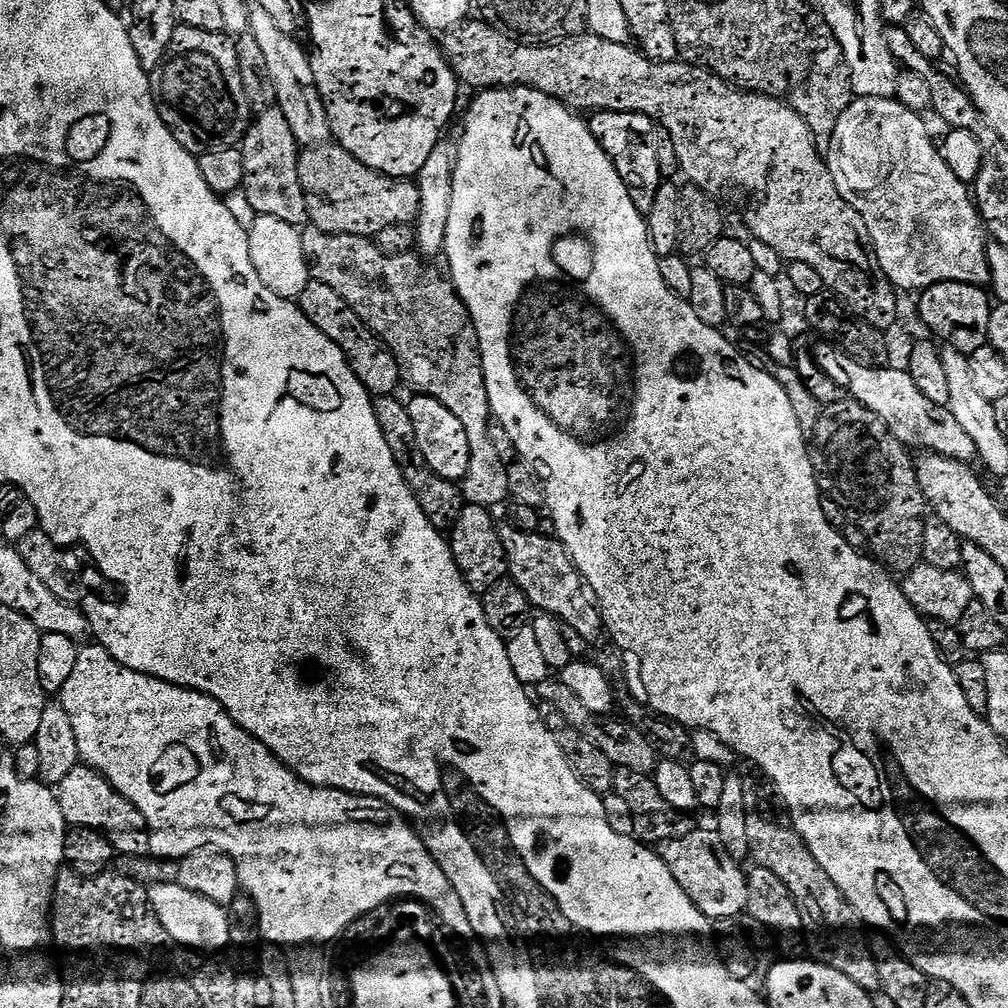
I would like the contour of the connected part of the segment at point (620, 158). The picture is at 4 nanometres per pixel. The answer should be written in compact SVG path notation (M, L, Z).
M594 112L587 117L586 123L590 134L594 134L594 138L602 146L610 162L614 162L614 170L618 170L634 206L646 218L650 210L654 210L654 198L662 183L661 133L658 131L656 121L641 112Z

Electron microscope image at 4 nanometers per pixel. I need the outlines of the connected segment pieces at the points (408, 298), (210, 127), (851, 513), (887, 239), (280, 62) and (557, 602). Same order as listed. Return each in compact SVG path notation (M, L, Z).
M308 226L302 232L302 246L308 259L311 279L326 282L326 286L338 290L354 314L358 314L369 330L396 355L401 373L406 374L407 383L409 380L417 393L438 398L438 402L442 402L442 406L446 406L446 410L451 410L458 417L458 422L462 422L470 442L470 470L466 470L466 478L462 481L465 501L489 510L495 509L495 504L502 503L504 499L507 501L512 490L508 477L509 465L504 464L504 456L496 449L496 440L492 437L494 417L486 392L478 334L451 279L443 275L440 277L434 269L427 268L419 255L411 252L401 256L386 254L376 245L375 239L366 236L332 234Z
M183 26L177 27L172 47L168 49L164 63L152 80L152 96L162 122L174 134L184 149L193 154L210 150L226 150L244 143L244 135L252 126L254 113L242 86L242 74L238 66L236 40L224 32L207 32Z
M843 399L829 403L821 411L818 426L810 433L810 451L816 484L823 495L834 498L844 507L851 523L862 528L868 539L871 555L879 563L893 573L907 574L910 569L921 563L924 555L926 505L922 490L918 486L916 465L913 457L908 457L909 449L901 444L898 438L894 438L894 434L882 423L878 414L866 410L866 406L854 399Z
M894 98L853 99L852 105L836 119L834 134L826 145L828 169L838 194L866 222L882 274L901 293L919 294L938 282L989 283L988 246L990 237L980 217L969 185L959 180L943 160L937 141L932 141L928 124L919 112L912 112Z
M259 6L251 9L250 35L258 38L258 46L266 54L266 66L270 66L270 78L274 81L276 91L276 107L286 114L286 122L290 122L290 130L294 130L294 138L301 146L319 146L332 140L332 127L326 114L326 106L322 102L320 92L314 82L314 70L309 53L295 39L295 35L278 30L274 18L266 14Z
M508 522L501 523L499 529L508 559L508 576L526 594L533 609L558 617L561 624L574 626L582 638L596 642L604 632L604 619L563 542L552 534L544 536L543 531L523 532Z

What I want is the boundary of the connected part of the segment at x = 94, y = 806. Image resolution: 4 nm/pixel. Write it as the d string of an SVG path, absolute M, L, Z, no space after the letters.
M79 766L70 770L70 774L58 786L58 799L65 825L97 828L108 837L120 856L147 856L151 853L146 818L127 798L116 791L116 787L106 777L95 772L93 768Z

